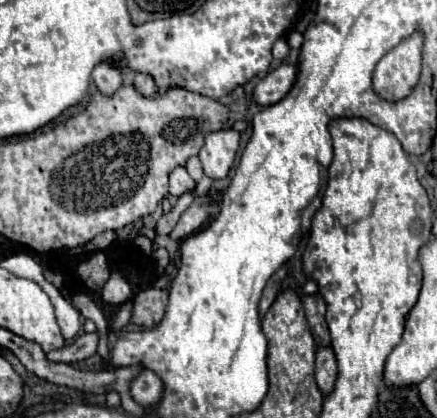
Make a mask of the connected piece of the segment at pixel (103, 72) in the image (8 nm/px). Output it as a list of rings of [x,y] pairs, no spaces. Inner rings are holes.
[[[102,62],[94,68],[92,72],[92,80],[96,84],[96,88],[104,94],[104,96],[112,96],[120,86],[122,86],[122,74],[120,74],[120,68],[108,64],[108,62]]]

